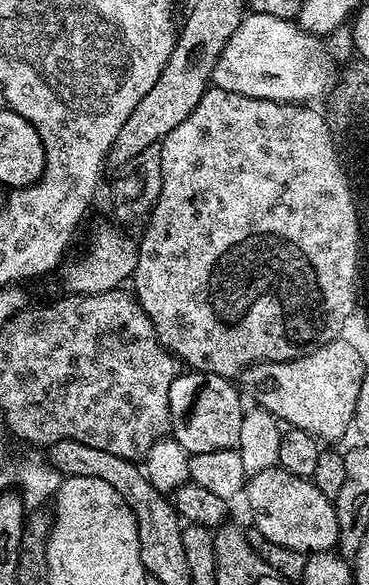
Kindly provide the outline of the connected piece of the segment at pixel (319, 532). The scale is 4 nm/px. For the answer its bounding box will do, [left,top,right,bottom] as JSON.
[245,466,339,554]

